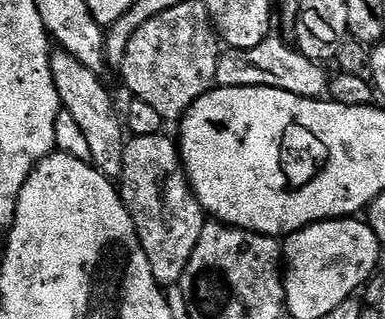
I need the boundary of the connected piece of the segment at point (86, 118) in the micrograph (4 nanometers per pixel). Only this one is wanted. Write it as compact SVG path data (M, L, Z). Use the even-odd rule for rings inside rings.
M54 50L49 56L49 64L64 114L69 114L74 125L81 130L92 165L109 178L120 178L127 132L119 118L118 108L117 111L113 108L113 99L109 96L108 89L97 80L98 76L94 72L76 63L66 51Z

